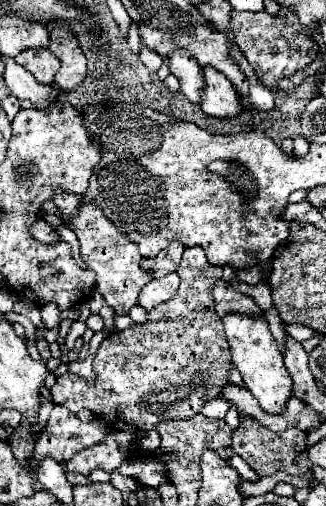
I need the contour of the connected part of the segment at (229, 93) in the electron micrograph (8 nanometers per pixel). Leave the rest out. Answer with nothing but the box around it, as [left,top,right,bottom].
[200,68,242,118]

